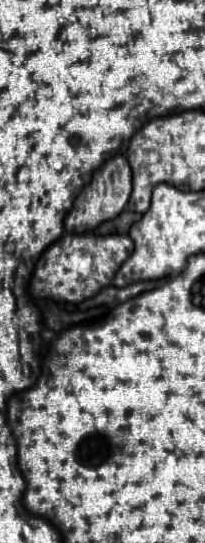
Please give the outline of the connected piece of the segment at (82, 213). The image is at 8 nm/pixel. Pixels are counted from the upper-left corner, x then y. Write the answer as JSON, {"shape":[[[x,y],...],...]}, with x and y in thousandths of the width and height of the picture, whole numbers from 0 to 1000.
{"shape":[[[610,287],[532,291],[532,298],[512,298],[512,306],[493,306],[493,313],[473,313],[473,320],[454,320],[454,331],[434,335],[434,343],[415,343],[415,350],[395,350],[395,357],[376,361],[356,387],[317,401],[317,424],[356,427],[356,431],[424,431],[424,427],[463,424],[483,413],[580,398],[580,390],[610,383],[629,361],[639,361],[639,309],[629,309]]]}

